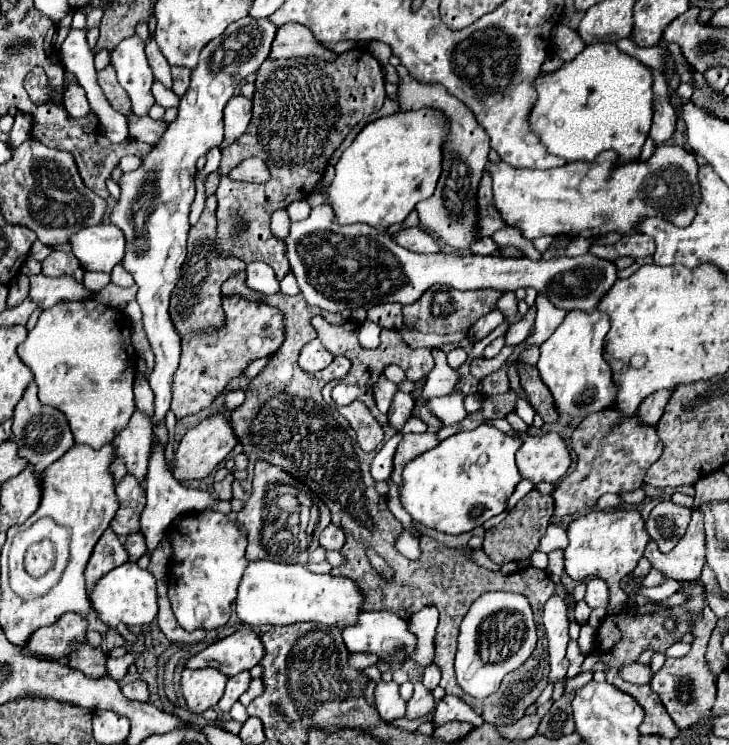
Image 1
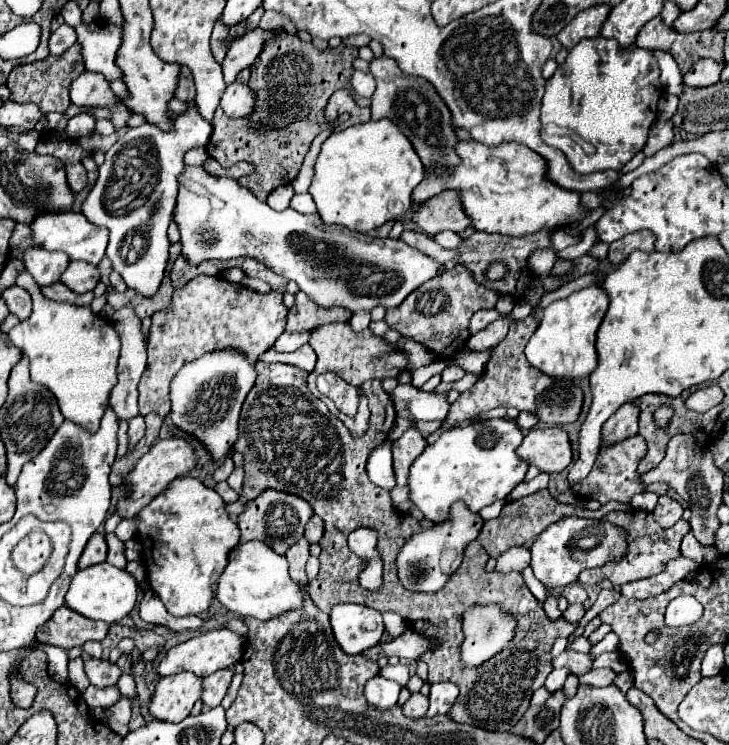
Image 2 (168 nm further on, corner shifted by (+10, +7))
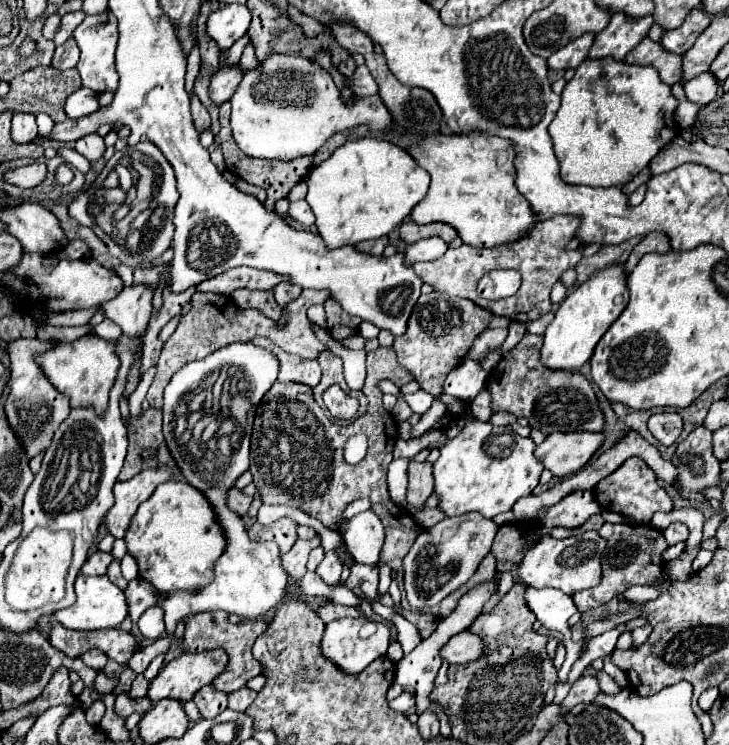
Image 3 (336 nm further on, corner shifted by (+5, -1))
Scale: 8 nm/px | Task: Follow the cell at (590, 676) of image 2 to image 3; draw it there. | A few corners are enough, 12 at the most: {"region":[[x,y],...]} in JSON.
{"region":[[580,676],[560,704],[560,714],[598,694],[594,676]]}

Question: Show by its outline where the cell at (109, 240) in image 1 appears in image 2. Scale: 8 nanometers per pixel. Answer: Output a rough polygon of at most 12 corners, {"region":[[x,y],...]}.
{"region":[[75,212],[39,214],[33,242],[95,266],[109,230]]}

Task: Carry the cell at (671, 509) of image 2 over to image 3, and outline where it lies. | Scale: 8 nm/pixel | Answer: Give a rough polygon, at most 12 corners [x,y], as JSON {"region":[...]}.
{"region":[[674,522],[664,530],[668,546],[684,542],[688,528]]}

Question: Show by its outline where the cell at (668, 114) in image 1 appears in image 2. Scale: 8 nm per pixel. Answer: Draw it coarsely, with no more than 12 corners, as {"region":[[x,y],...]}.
{"region":[[657,120],[643,152],[653,156],[673,142],[673,124]]}

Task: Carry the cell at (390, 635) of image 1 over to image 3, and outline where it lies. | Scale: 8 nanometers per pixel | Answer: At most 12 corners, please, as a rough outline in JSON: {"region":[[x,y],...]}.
{"region":[[364,616],[326,624],[320,652],[360,674],[386,656],[390,630]]}

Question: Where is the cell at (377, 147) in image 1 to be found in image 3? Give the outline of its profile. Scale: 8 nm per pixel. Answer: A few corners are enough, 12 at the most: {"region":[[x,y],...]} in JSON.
{"region":[[364,138],[306,176],[328,248],[386,236],[426,196],[406,150]]}

